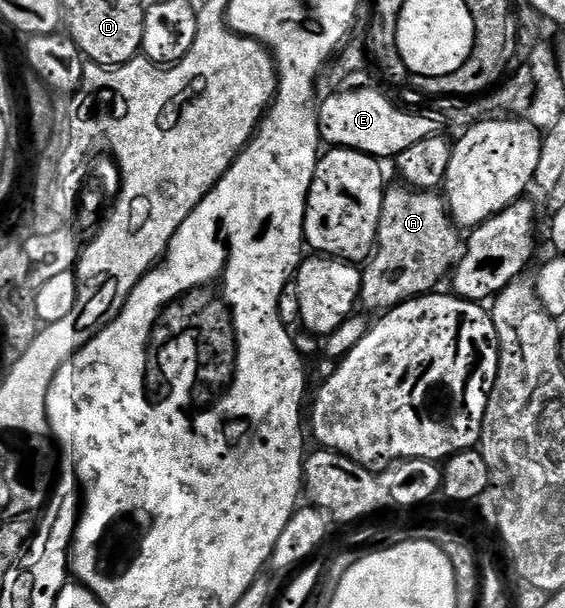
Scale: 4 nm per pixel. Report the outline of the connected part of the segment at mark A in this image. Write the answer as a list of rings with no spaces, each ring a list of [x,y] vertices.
[[[400,186],[390,187],[383,198],[383,210],[379,218],[377,246],[369,257],[361,274],[360,307],[366,313],[384,314],[391,308],[398,308],[403,302],[414,300],[416,296],[428,296],[441,279],[448,277],[456,268],[465,253],[462,229],[453,223],[449,205],[436,191],[419,192],[415,188]]]

